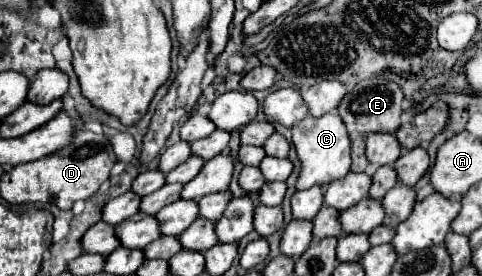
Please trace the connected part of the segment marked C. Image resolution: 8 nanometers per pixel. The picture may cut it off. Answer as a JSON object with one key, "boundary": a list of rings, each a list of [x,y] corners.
{"boundary":[[[336,113],[322,117],[308,115],[292,127],[292,143],[296,147],[302,171],[298,177],[298,189],[310,189],[312,185],[328,185],[330,181],[342,179],[350,171],[350,135],[344,121]]]}

